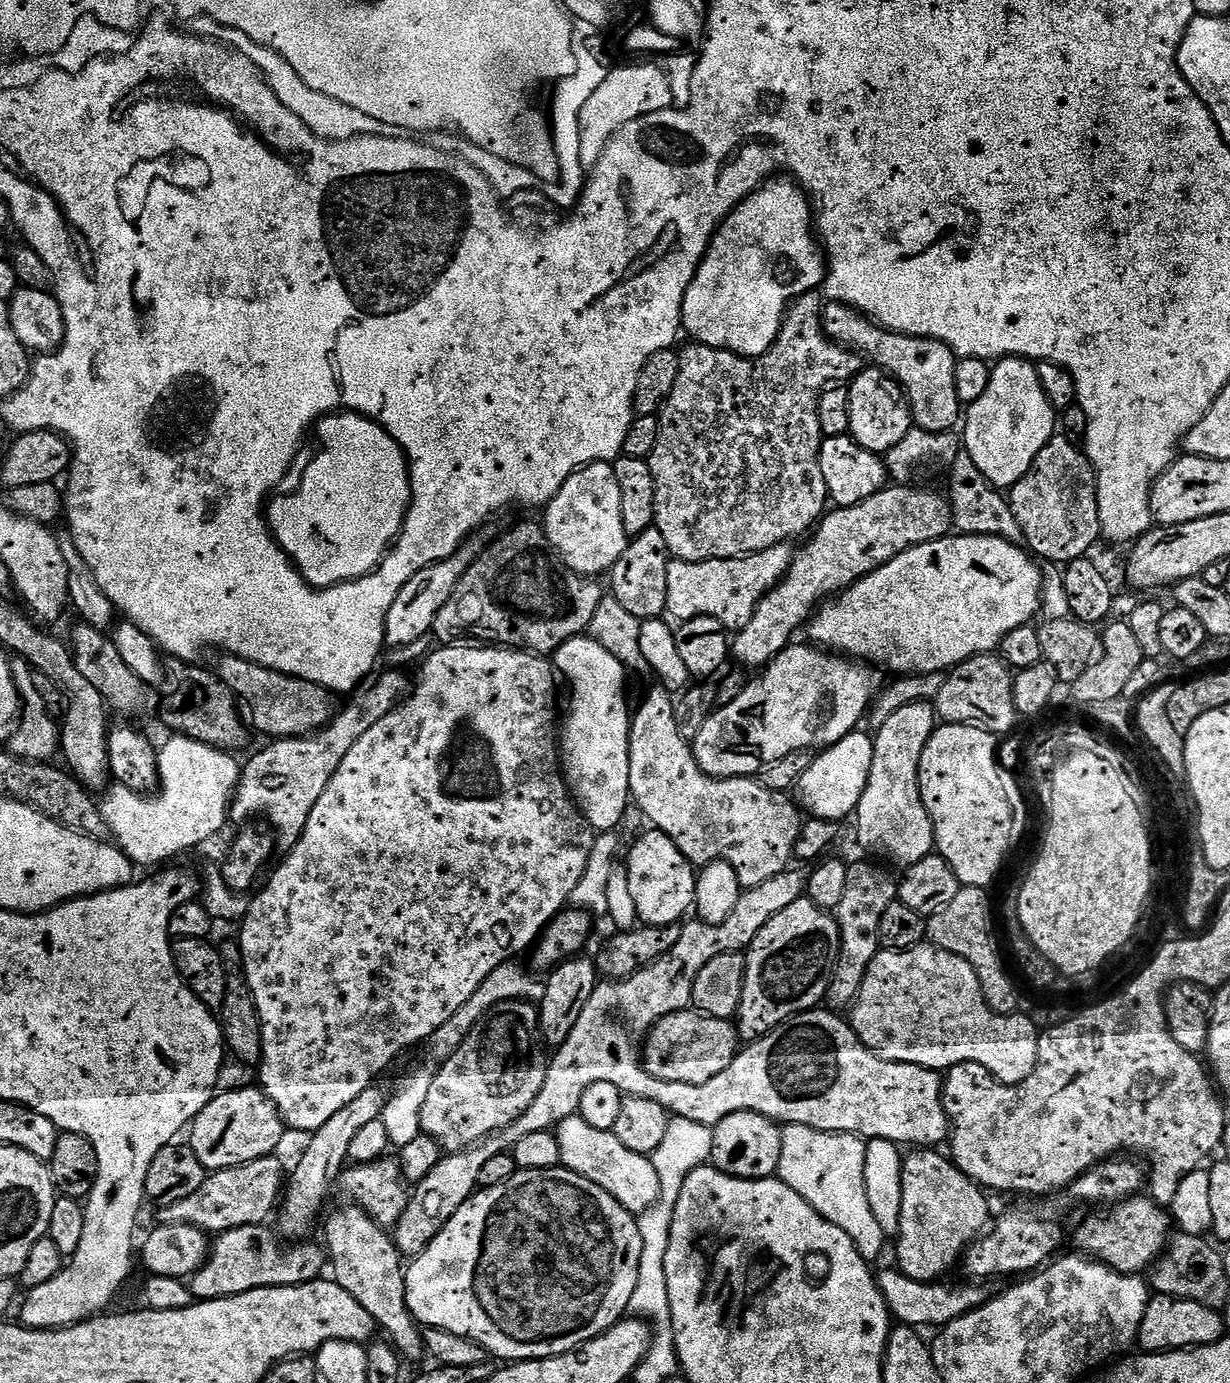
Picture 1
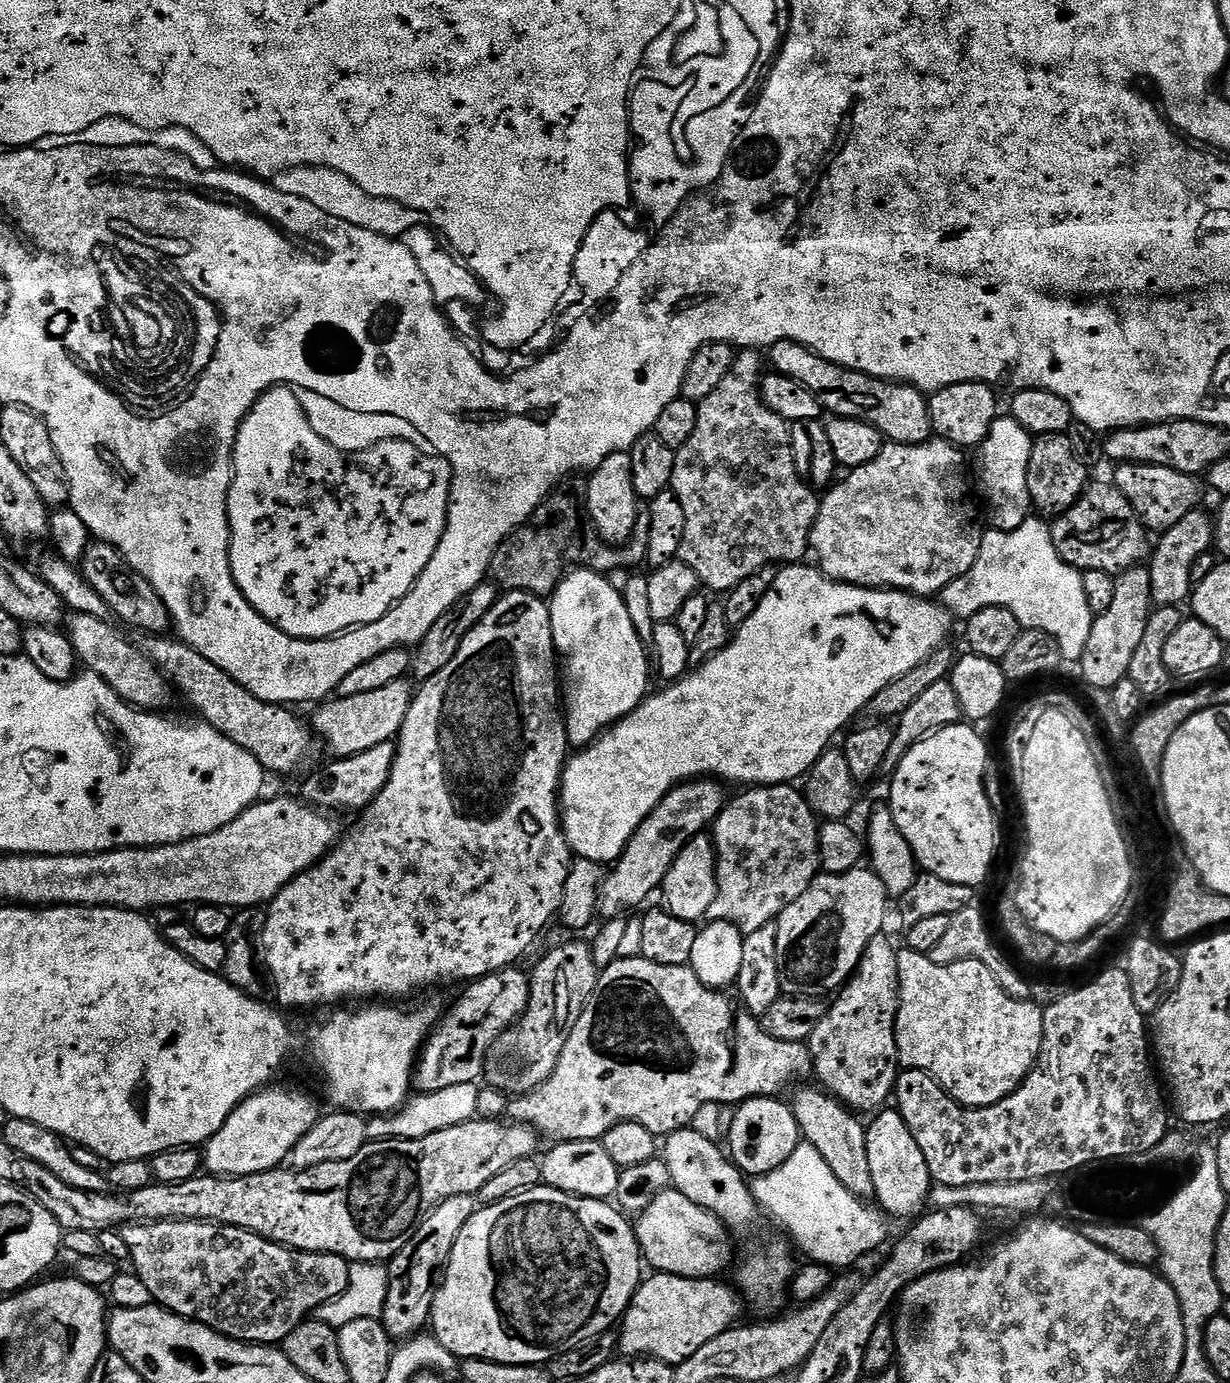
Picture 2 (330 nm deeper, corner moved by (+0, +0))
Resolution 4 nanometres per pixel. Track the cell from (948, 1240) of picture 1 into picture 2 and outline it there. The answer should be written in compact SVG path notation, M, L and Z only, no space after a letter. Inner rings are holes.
M880 1110L871 1120L867 1125L866 1154L870 1154L870 1175L874 1178L876 1191L875 1203L889 1217L919 1217L929 1203L934 1187L932 1175L926 1166L926 1158L922 1158L922 1149L918 1142L914 1142L914 1134L910 1134L910 1126L906 1126L899 1112Z

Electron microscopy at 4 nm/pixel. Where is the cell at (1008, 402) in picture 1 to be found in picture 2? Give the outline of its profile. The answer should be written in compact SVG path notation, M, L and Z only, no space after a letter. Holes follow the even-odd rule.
M1010 414L997 415L990 426L990 434L978 446L980 452L980 484L988 499L988 520L998 532L1018 530L1022 522L1030 519L1033 511L1028 489L1028 467L1032 453L1033 437Z

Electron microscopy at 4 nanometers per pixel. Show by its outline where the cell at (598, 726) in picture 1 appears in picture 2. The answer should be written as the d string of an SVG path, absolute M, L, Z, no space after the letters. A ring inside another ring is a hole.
M577 567L569 571L561 580L556 591L550 597L550 607L552 609L552 637L556 643L556 651L562 661L562 711L564 714L564 725L568 728L568 743L573 749L579 750L587 748L597 736L609 731L613 724L616 724L623 716L629 716L638 705L649 695L648 672L650 676L650 652L646 644L640 640L638 630L634 630L634 624L630 620L626 602L613 586L610 586L607 575L591 572L589 568Z

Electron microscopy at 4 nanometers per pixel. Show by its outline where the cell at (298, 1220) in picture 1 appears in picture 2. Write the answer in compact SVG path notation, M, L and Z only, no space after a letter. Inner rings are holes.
M509 966L500 972L492 972L481 980L471 981L461 996L460 1001L452 1009L445 1011L440 1017L428 1041L420 1050L414 1073L414 1088L417 1093L446 1090L446 1086L462 1086L476 1084L484 1075L484 1065L488 1062L488 1052L502 1033L512 1027L523 1016L530 998L530 976L527 971L519 972L519 967Z

